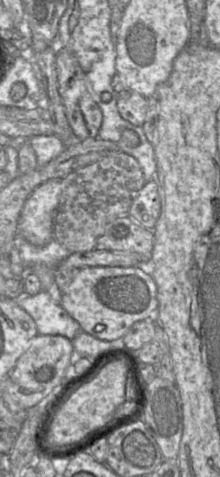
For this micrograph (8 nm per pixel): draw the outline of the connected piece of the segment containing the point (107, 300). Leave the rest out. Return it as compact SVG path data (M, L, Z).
M97 266L76 272L66 291L62 292L61 306L79 323L82 331L97 339L125 346L122 338L135 322L147 318L157 320L159 302L153 277L138 266Z

